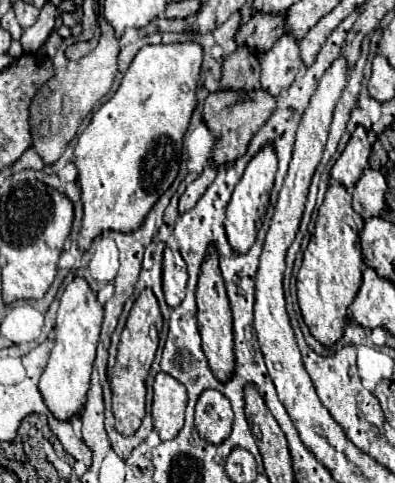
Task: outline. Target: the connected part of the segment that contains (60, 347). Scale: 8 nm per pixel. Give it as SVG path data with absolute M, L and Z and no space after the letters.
M75 277L61 295L57 325L55 325L55 347L39 379L39 393L57 421L71 421L73 417L83 413L83 405L87 403L87 389L89 389L91 369L99 343L101 323L103 323L103 307L99 305L97 295L89 289L85 279Z

